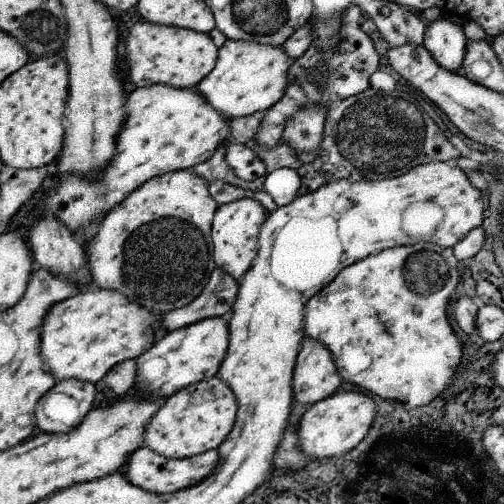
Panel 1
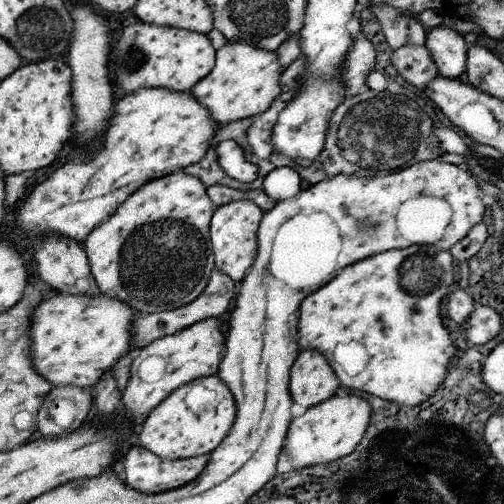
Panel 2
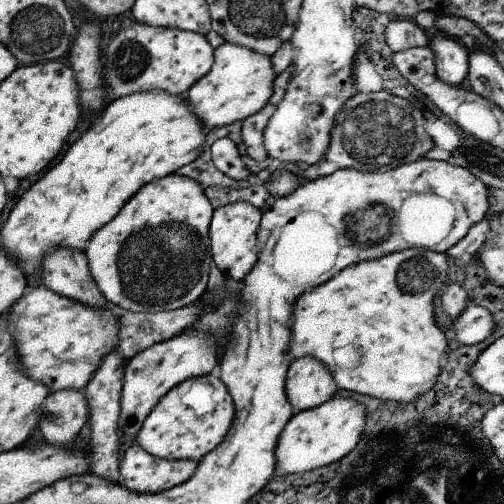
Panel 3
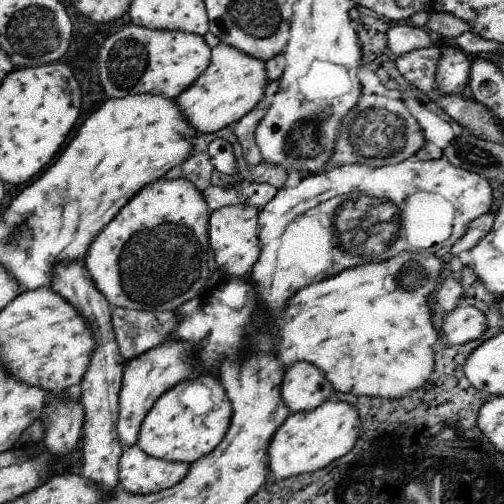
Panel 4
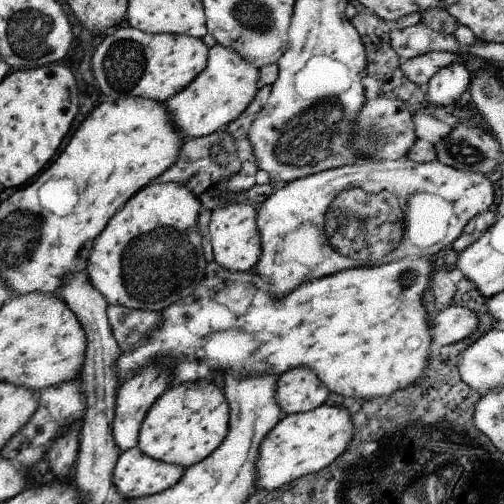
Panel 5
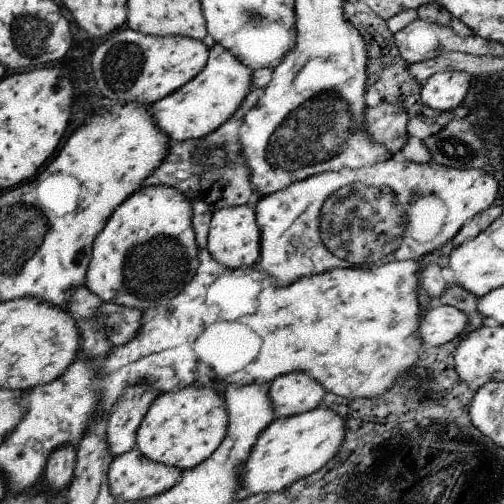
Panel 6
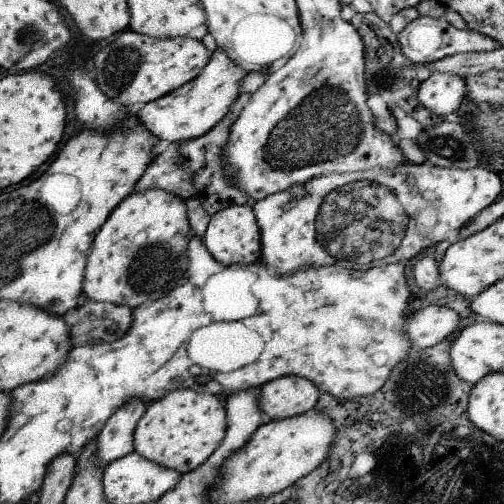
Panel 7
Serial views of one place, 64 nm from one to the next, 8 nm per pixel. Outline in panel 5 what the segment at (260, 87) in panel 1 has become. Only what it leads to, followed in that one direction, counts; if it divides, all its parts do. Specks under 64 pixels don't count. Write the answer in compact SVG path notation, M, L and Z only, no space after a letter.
M213 46L207 58L207 68L179 94L167 98L163 102L171 126L179 132L183 140L205 138L219 130L225 130L229 122L241 116L245 106L251 102L255 92L259 90L259 68L239 58L239 54L225 46Z

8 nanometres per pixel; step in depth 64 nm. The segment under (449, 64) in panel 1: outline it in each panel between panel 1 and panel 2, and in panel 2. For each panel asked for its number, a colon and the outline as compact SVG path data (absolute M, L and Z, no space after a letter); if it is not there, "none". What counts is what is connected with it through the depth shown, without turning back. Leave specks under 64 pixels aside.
2: M435 26L427 36L425 48L431 52L439 76L449 78L449 82L453 82L459 80L461 74L465 74L469 46L463 42L463 36L459 36L455 30Z

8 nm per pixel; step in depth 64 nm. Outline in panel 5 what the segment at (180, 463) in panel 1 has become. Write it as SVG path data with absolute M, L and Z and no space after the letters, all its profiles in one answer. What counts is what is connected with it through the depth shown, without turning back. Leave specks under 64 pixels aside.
M135 446L127 452L119 452L111 480L117 490L115 496L131 502L133 498L147 498L171 490L171 486L181 480L183 472L183 466L153 460Z

